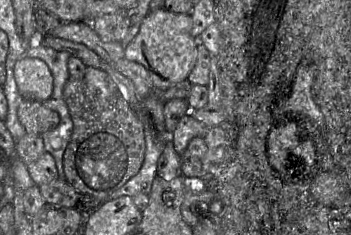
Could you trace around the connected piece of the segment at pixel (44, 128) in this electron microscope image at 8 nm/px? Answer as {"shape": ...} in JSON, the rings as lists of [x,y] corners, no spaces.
{"shape":[[[24,99],[18,107],[17,115],[26,134],[42,135],[59,124],[59,114],[37,101]]]}

